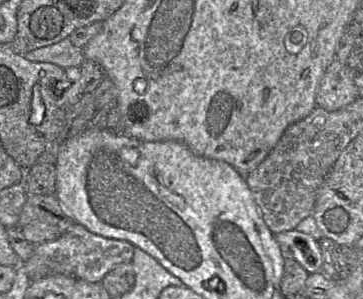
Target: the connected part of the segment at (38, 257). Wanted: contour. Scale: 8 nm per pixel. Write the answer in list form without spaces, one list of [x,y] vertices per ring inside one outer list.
[[[75,222],[59,238],[35,245],[31,256],[23,264],[31,281],[64,274],[89,283],[101,283],[109,270],[123,262],[131,262],[134,246],[125,240],[106,238],[90,232]]]

